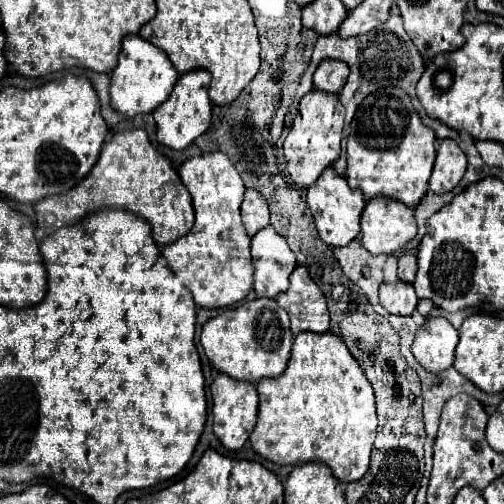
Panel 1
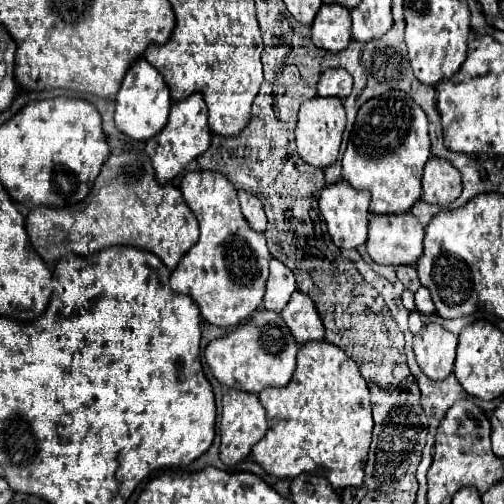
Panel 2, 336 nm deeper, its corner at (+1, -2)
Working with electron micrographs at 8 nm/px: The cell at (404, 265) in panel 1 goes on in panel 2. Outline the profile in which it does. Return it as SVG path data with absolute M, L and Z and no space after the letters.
M399 265L399 267L397 267L397 279L399 279L409 291L413 291L413 293L421 287L419 277L417 277L417 271L415 271L415 265Z

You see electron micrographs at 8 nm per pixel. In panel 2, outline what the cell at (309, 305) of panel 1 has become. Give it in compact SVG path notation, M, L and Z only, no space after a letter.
M295 291L281 311L281 317L285 319L287 327L291 329L297 343L307 341L321 341L323 339L323 323L317 313L315 303L309 295Z

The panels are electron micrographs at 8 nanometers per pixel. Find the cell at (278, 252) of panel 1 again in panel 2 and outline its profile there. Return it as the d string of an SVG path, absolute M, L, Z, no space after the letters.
M271 259L271 273L267 279L267 289L263 297L263 305L269 311L283 311L287 301L291 299L291 293L295 291L295 275L293 271L283 265L279 259Z

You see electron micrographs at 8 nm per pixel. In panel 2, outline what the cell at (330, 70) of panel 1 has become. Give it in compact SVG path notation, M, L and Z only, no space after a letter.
M327 69L319 83L317 83L317 93L321 97L349 97L351 93L351 85L353 85L353 79L351 75L345 71L345 69Z

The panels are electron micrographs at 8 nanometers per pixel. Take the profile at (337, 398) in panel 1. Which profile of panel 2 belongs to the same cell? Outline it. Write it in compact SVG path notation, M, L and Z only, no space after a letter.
M309 341L297 353L297 369L285 387L273 387L259 393L261 405L267 411L269 431L253 447L253 459L269 475L279 479L293 479L301 473L315 473L329 479L335 491L363 483L363 467L371 445L373 417L369 405L369 389L359 373L359 367L337 345L327 341Z

